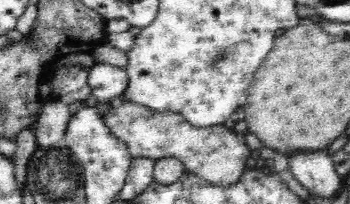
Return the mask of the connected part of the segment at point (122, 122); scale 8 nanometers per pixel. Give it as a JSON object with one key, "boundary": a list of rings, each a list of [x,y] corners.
{"boundary":[[[122,102],[121,106],[111,108],[110,112],[104,116],[105,124],[108,125],[110,133],[117,137],[129,148],[134,159],[142,157],[157,161],[166,157],[174,157],[180,161],[186,171],[205,182],[212,183],[216,187],[232,187],[240,182],[244,176],[246,160],[250,156],[251,149],[246,145],[245,136],[237,133],[224,125],[208,126],[207,128],[197,128],[190,124],[181,114],[170,111],[158,112],[151,108],[144,107],[134,102]]]}

